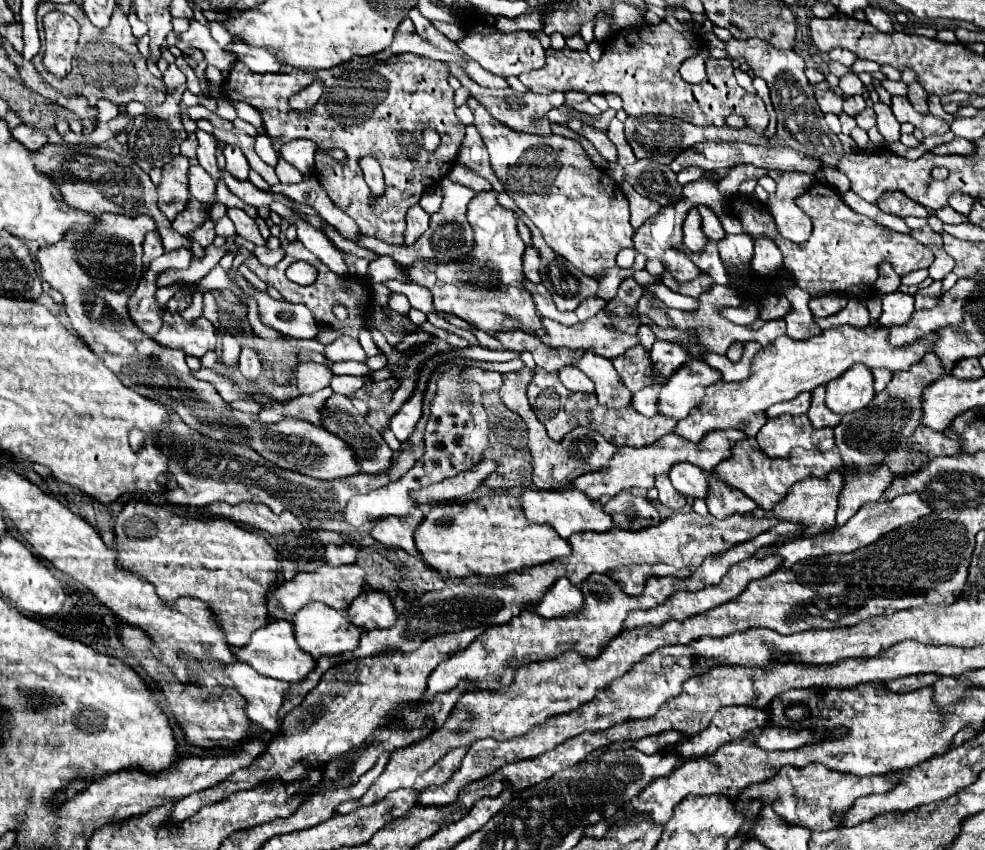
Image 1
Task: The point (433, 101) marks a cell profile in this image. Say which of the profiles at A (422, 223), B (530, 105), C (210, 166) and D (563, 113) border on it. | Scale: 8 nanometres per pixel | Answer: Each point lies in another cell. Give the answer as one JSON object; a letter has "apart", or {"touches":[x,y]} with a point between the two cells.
{"A":{"touches":[406,223]},"B":{"touches":[448,68]},"C":"apart","D":"apart"}

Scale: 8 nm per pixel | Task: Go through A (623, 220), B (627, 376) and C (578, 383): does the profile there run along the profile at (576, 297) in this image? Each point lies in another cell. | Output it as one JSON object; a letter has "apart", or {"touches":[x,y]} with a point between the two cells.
{"A":{"touches":[548,245]},"B":"apart","C":"apart"}

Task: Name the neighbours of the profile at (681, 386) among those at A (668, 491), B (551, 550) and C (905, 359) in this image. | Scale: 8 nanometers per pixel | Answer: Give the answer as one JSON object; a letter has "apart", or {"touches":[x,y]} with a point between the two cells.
{"A":"apart","B":"apart","C":{"touches":[700,401]}}

